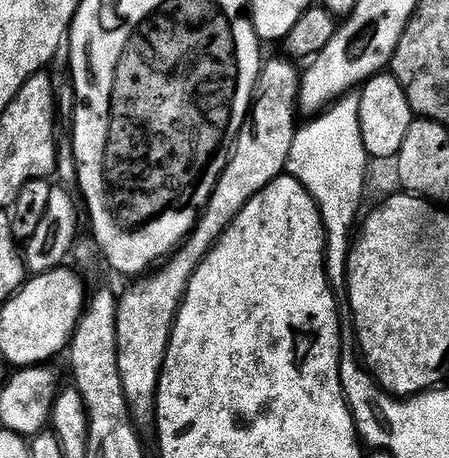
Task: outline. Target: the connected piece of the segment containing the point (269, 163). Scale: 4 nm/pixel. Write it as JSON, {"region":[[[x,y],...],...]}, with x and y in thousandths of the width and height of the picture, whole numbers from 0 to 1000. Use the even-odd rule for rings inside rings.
{"region":[[[590,127],[581,135],[570,197],[552,229],[552,253],[530,282],[503,360],[459,448],[445,459],[428,507],[354,581],[287,616],[294,620],[276,638],[265,638],[258,655],[263,832],[272,832],[272,858],[281,867],[294,930],[305,937],[336,934],[345,926],[347,852],[361,788],[370,779],[370,753],[379,745],[383,705],[432,587],[441,587],[459,552],[481,533],[481,522],[506,500],[508,485],[530,467],[539,448],[548,448],[548,439],[557,439],[575,413],[590,408],[635,371],[650,301],[664,275],[661,199],[670,157],[650,140],[657,135],[648,127],[630,127]]]}

